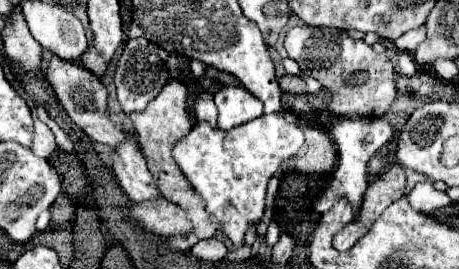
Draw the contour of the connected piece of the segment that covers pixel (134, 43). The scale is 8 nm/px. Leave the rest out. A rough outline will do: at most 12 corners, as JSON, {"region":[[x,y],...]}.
{"region":[[127,40],[115,66],[125,114],[143,112],[167,82],[167,52]]}

